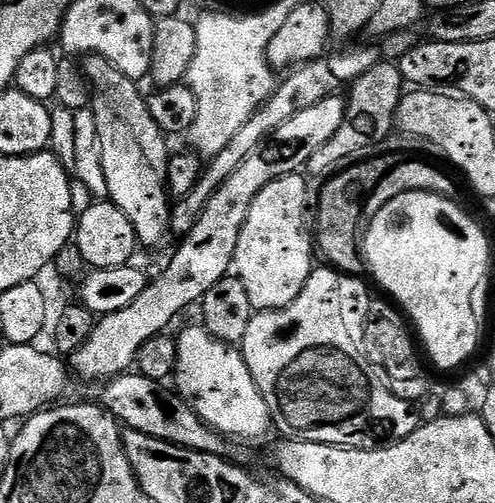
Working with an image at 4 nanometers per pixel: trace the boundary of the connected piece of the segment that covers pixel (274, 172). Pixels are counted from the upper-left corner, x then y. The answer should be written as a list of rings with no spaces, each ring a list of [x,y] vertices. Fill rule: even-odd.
[[[342,97],[322,98],[285,120],[281,128],[261,140],[261,144],[257,144],[257,148],[253,148],[253,152],[249,152],[241,164],[237,164],[237,172],[233,172],[233,176],[229,176],[229,180],[225,180],[225,184],[213,192],[197,224],[193,224],[188,234],[182,235],[180,242],[183,243],[176,248],[171,263],[156,278],[154,275],[148,281],[145,292],[141,292],[141,296],[137,296],[129,308],[121,308],[121,312],[109,312],[96,321],[93,336],[81,344],[77,353],[70,355],[69,362],[74,373],[98,384],[106,383],[118,374],[128,373],[136,365],[142,346],[150,338],[162,335],[168,329],[166,326],[190,302],[202,303],[205,292],[232,273],[241,228],[261,188],[281,176],[300,173],[313,152],[333,140],[333,132],[341,128],[346,111],[347,104]]]

